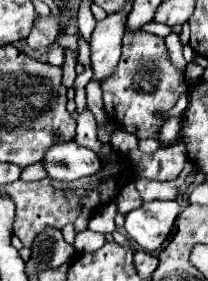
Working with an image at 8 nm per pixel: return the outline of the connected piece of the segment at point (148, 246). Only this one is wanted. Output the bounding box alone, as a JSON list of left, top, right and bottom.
[124,200,182,252]

